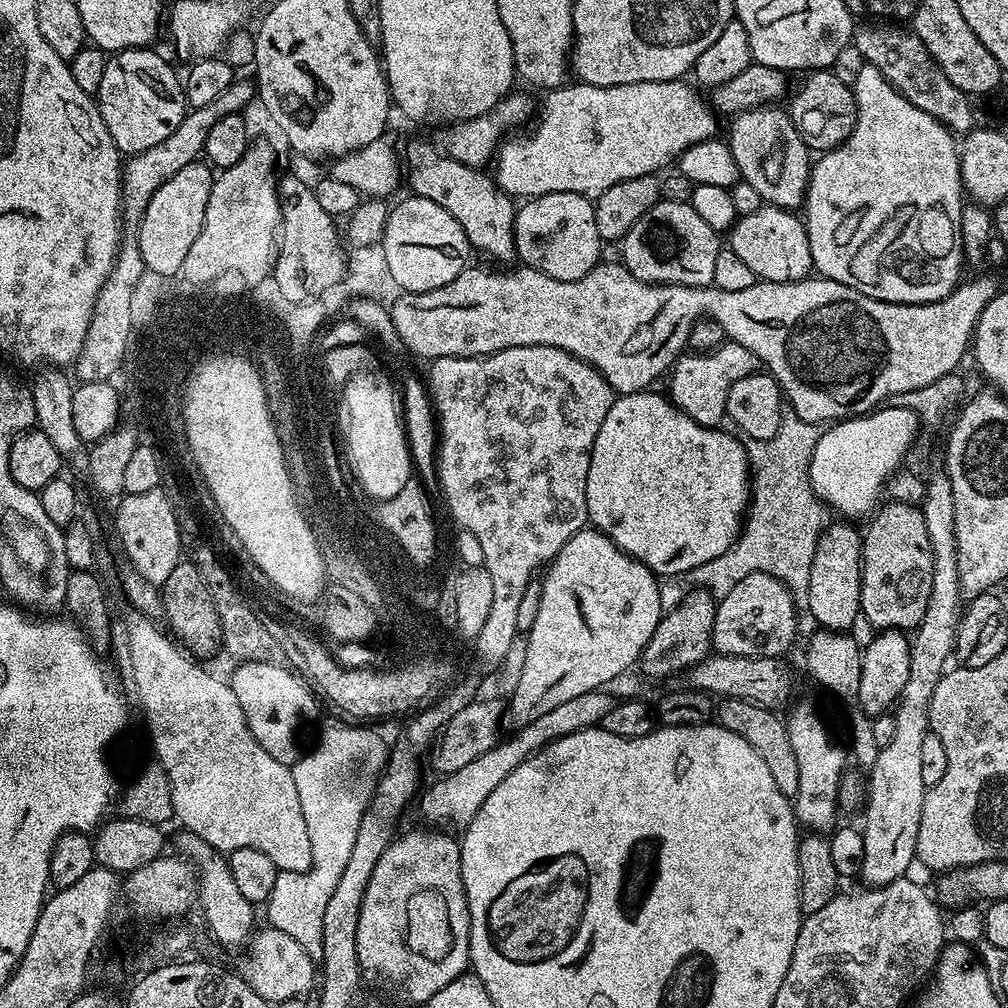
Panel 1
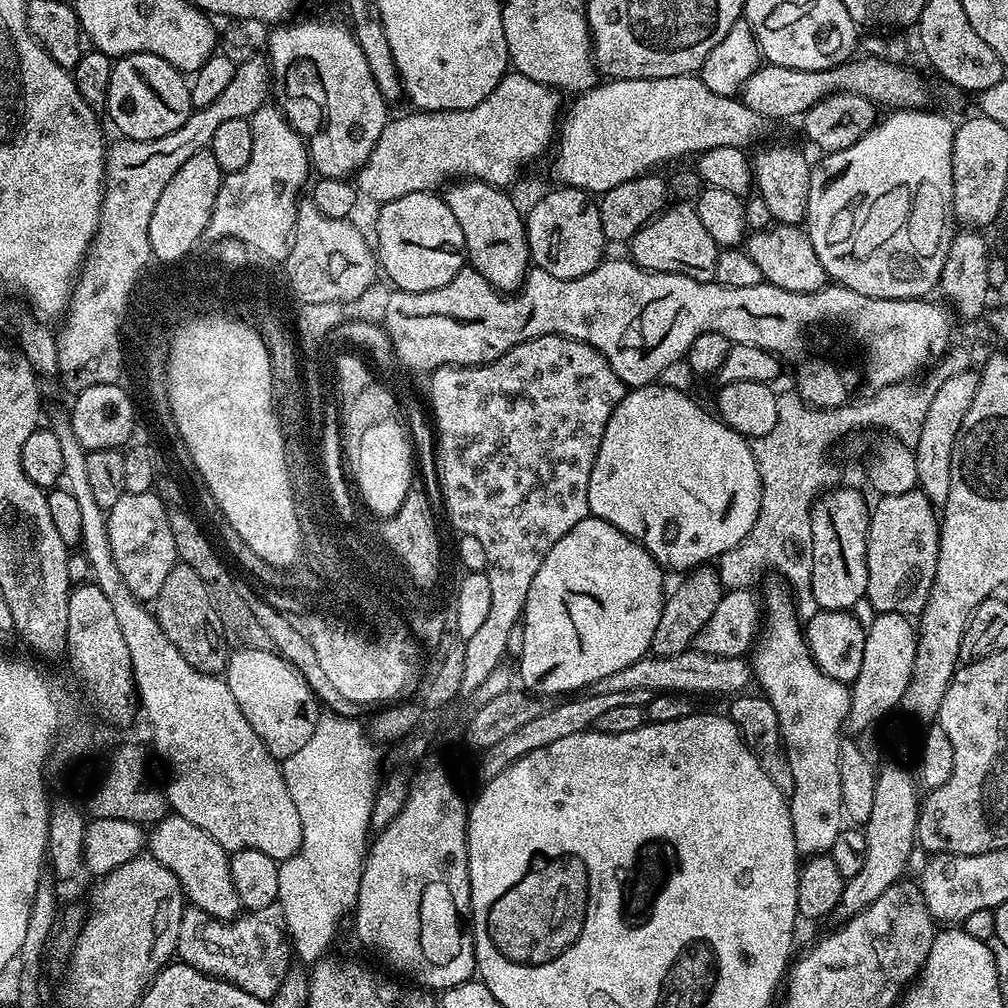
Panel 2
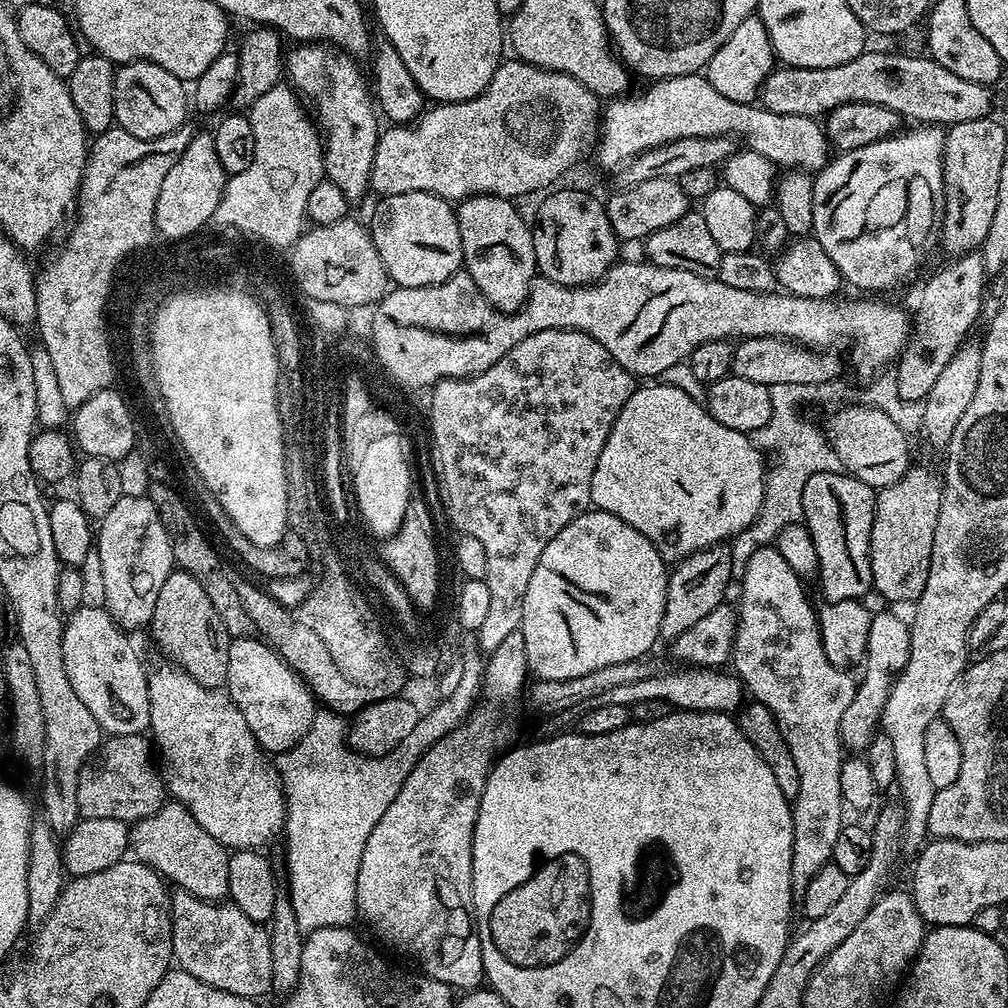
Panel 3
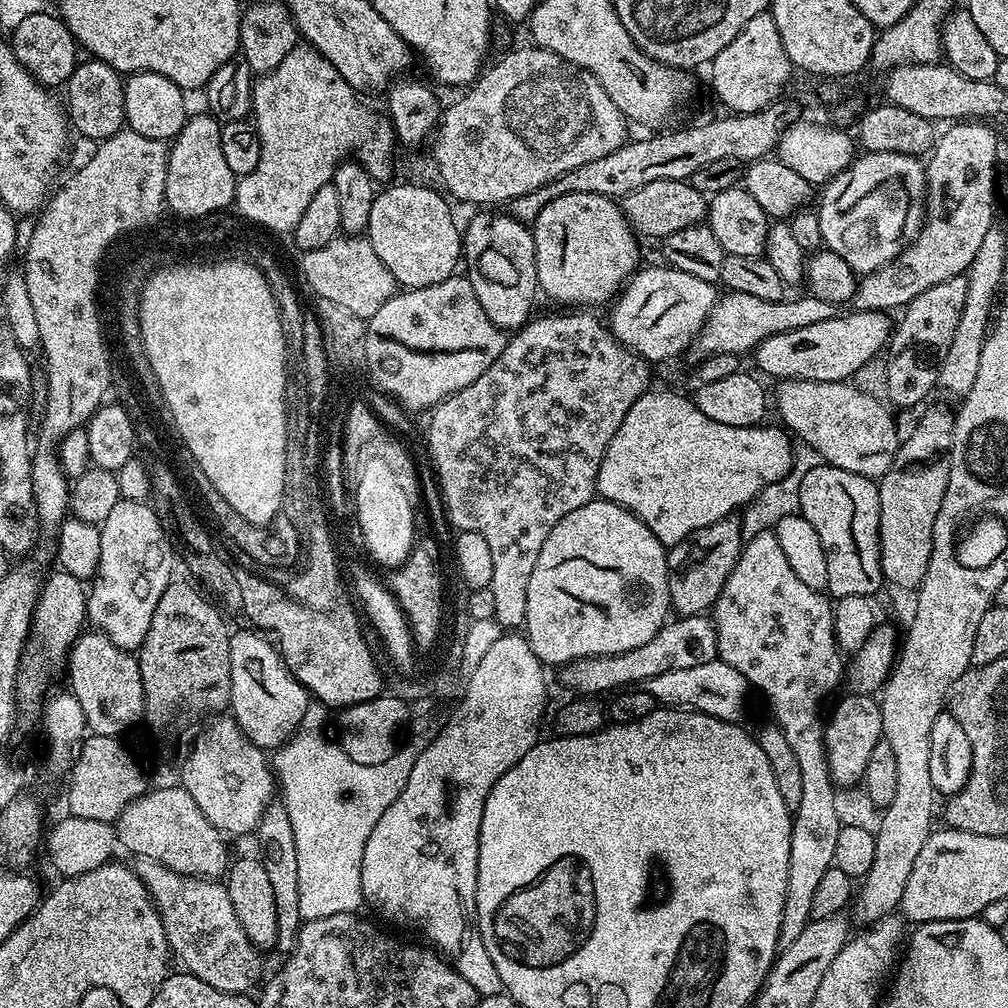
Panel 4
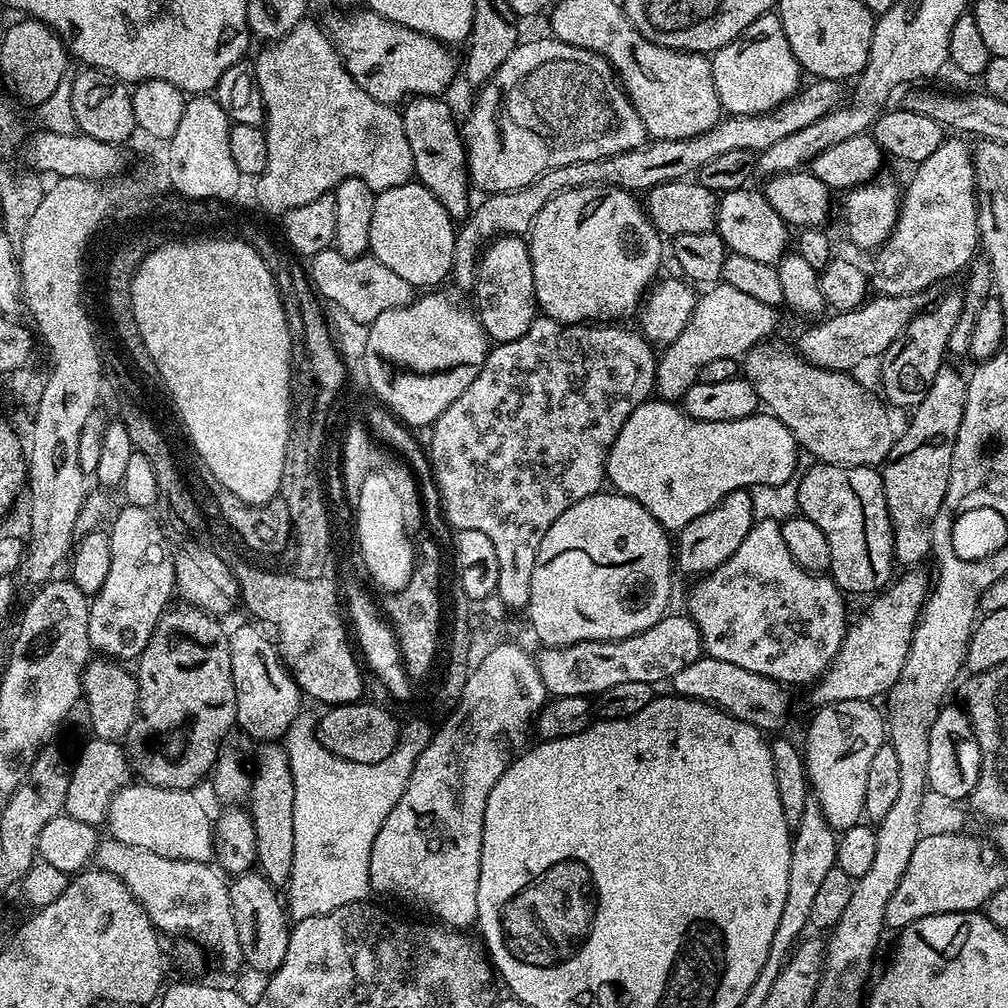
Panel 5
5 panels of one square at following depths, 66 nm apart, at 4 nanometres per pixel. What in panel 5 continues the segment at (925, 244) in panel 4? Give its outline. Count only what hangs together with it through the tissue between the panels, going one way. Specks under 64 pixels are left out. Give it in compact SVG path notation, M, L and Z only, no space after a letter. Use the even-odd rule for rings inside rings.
M959 137L945 139L926 161L915 167L912 180L901 197L900 212L888 239L877 251L874 268L870 270L870 284L875 293L883 296L909 296L923 293L932 284L960 271L972 262L979 247L977 216L979 213L976 190L976 171L972 151Z

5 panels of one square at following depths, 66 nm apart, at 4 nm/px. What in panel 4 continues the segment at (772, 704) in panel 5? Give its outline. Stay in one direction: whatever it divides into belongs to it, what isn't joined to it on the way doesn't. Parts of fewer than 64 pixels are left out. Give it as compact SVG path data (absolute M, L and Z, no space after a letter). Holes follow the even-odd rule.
M718 658L705 665L666 671L665 674L644 681L642 687L665 707L702 712L720 721L732 723L743 721L744 711L748 708L748 692L750 693L748 680Z

